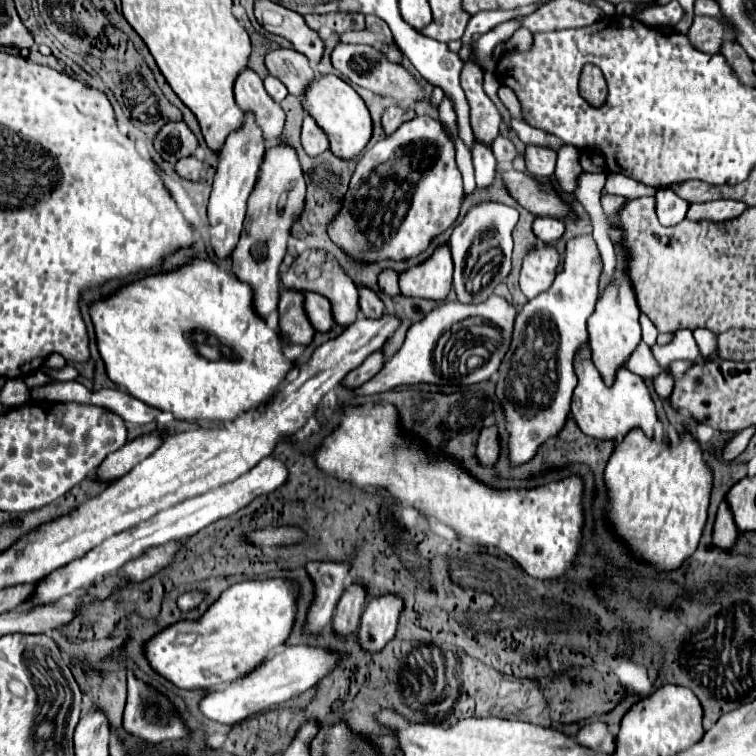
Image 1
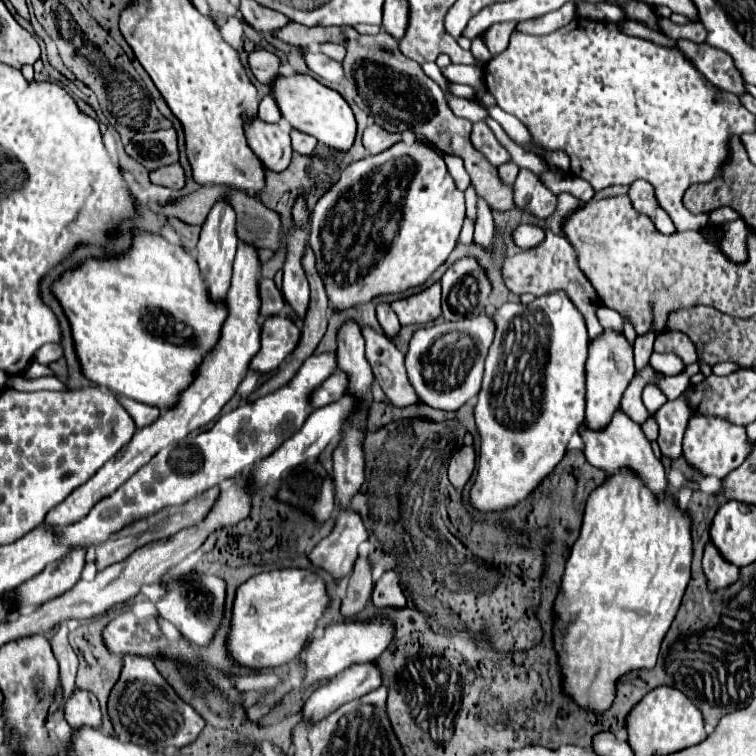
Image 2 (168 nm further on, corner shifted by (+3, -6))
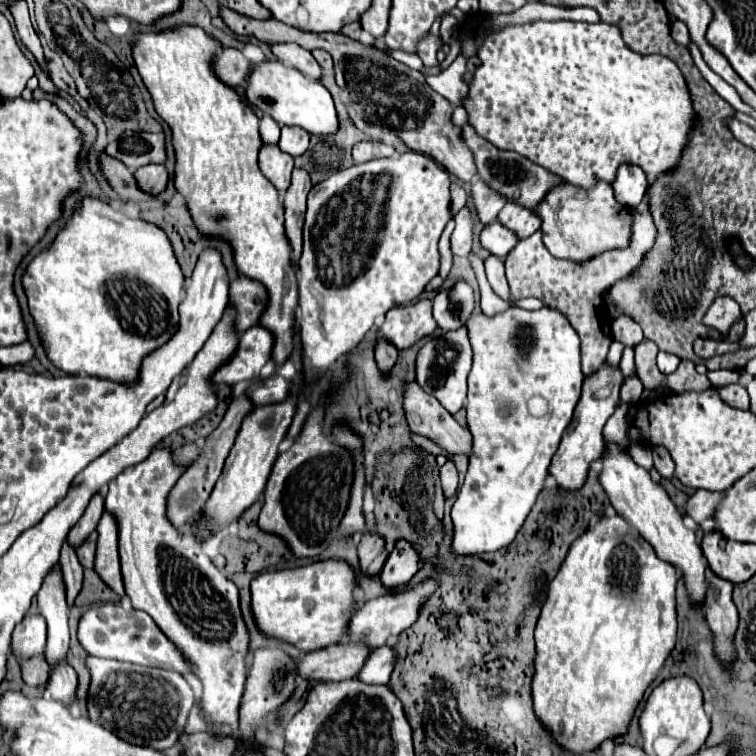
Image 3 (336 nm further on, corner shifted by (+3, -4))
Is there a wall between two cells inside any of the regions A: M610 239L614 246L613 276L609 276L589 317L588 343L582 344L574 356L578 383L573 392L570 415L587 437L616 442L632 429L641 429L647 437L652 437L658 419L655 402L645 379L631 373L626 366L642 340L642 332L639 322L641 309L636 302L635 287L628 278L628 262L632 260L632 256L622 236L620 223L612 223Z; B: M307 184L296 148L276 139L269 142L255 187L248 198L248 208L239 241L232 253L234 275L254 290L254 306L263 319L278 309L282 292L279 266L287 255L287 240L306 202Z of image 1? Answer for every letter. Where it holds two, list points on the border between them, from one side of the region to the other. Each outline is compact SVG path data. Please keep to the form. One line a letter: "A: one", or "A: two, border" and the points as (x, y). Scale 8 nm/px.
A: two, border (588, 342), (591, 361), (608, 384), (614, 379), (616, 370), (625, 365)
B: one

